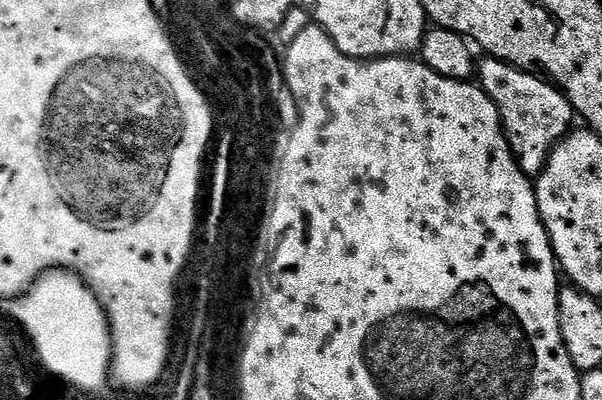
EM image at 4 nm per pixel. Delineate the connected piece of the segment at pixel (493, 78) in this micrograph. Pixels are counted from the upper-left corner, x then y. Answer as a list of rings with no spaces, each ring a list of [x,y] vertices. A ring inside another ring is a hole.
[[[483,58],[477,64],[477,83],[497,106],[503,133],[517,166],[535,178],[543,171],[552,150],[572,131],[577,113],[567,97],[550,80],[533,72],[522,72],[504,60]]]

